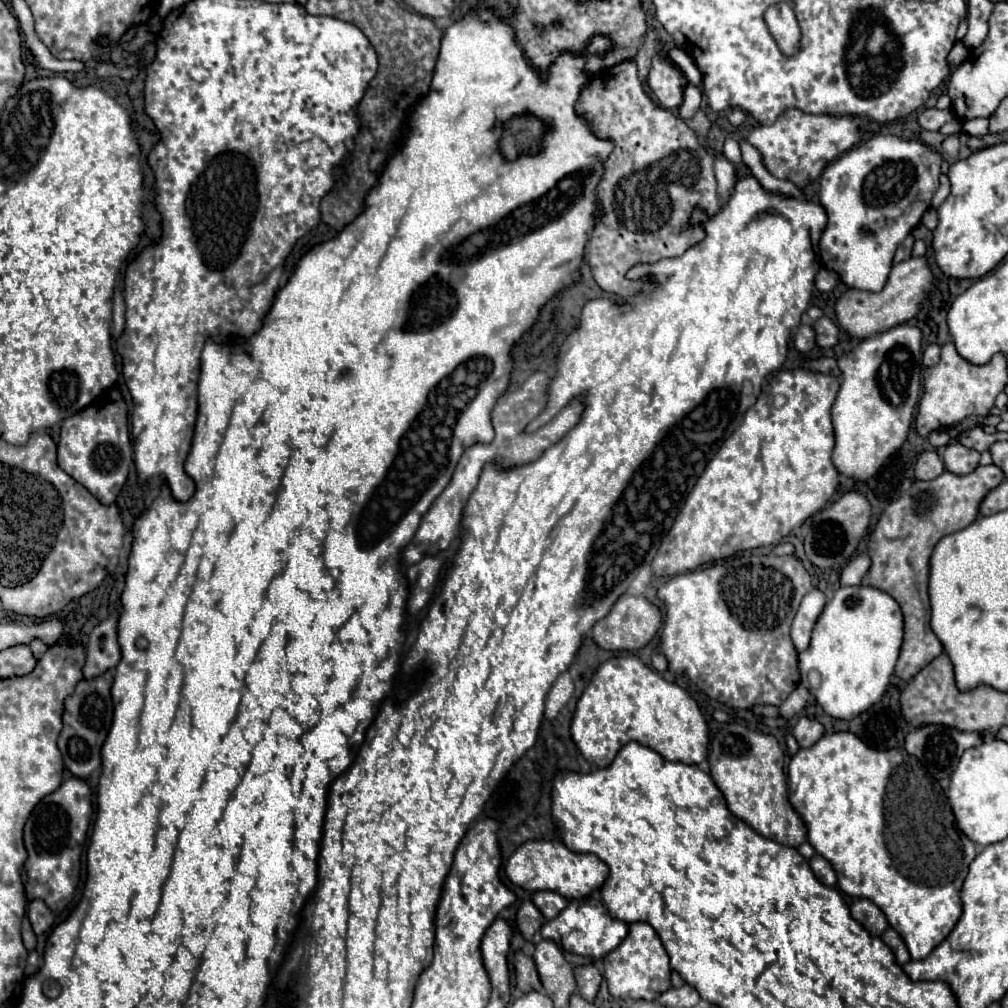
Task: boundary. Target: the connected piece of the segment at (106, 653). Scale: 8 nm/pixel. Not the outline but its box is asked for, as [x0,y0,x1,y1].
[83,619,121,679]

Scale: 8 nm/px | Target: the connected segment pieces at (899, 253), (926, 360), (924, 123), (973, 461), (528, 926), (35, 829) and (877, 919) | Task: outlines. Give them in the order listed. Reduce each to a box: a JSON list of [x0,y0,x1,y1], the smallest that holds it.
[[893,235,913,265],[923,343,941,367],[919,107,955,131],[943,441,979,475],[517,901,545,939],[23,777,91,913],[851,899,887,937]]

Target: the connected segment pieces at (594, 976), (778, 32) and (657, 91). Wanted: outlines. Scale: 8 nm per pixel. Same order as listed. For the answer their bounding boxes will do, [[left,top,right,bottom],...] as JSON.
[[575,965,603,1001],[765,3,801,57],[649,55,687,107]]

